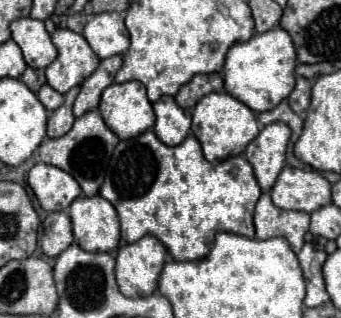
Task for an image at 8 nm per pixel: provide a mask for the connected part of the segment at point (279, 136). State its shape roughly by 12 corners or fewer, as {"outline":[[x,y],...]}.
{"outline":[[266,126],[246,148],[262,192],[286,164],[290,128]]}

